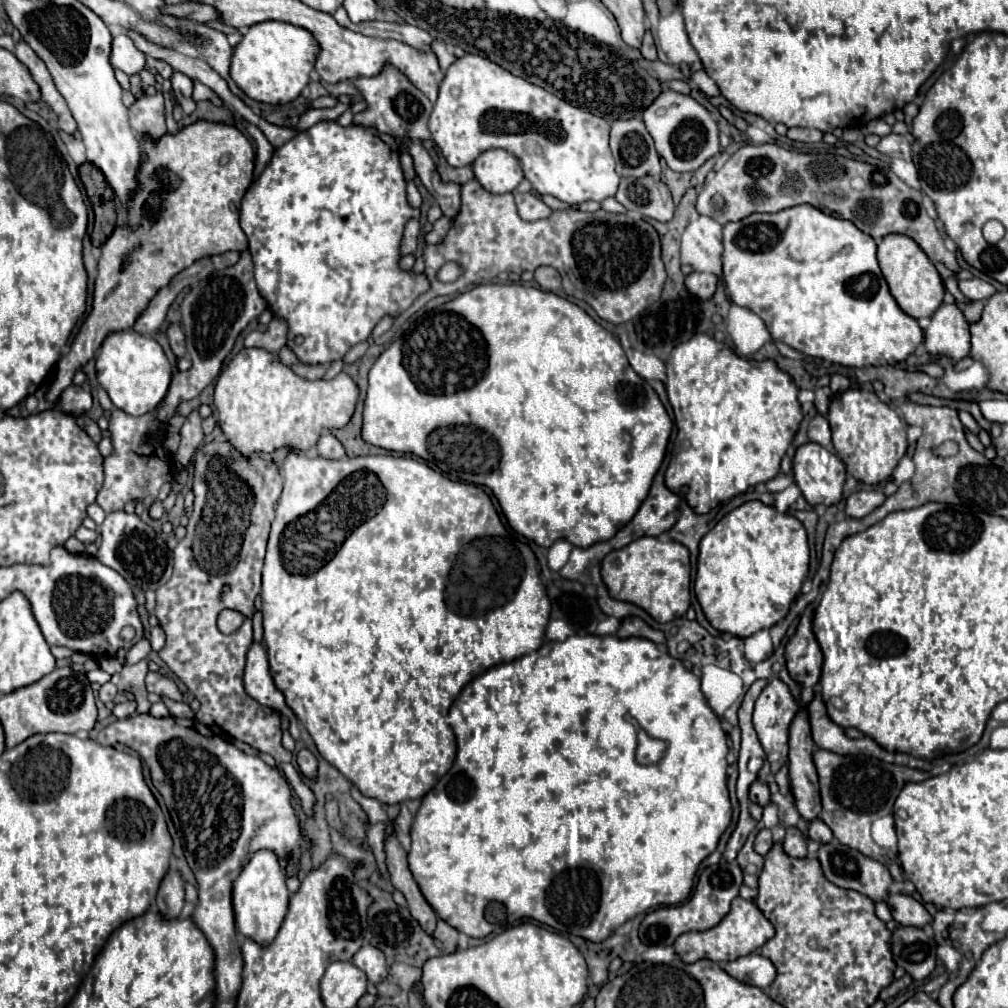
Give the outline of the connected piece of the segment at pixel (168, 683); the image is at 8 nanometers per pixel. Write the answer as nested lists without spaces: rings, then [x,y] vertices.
[[[155,673],[155,687],[149,687],[149,691],[157,693],[161,697],[169,697],[173,701],[181,701],[181,691],[175,685],[175,681],[165,677],[165,675],[161,675],[161,673]]]

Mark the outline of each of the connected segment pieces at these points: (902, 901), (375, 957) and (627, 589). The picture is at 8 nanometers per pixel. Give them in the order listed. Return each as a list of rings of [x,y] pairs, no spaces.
[[[891,893],[885,903],[891,909],[893,919],[899,925],[913,925],[913,927],[923,927],[927,923],[931,923],[931,915],[925,911],[925,907],[915,901],[911,895],[905,893]]]
[[[365,945],[361,947],[355,957],[353,957],[353,963],[367,975],[367,979],[371,983],[381,983],[387,979],[387,963],[385,963],[385,955],[371,947],[371,945]]]
[[[641,537],[619,551],[611,551],[601,563],[601,577],[609,595],[619,601],[633,603],[645,609],[655,621],[667,623],[683,617],[691,601],[691,567],[689,551],[675,541],[661,541],[657,537]]]

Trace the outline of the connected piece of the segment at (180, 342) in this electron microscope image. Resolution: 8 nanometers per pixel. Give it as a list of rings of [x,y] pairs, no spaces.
[[[171,323],[171,325],[167,327],[167,339],[169,339],[171,349],[173,349],[175,355],[179,355],[179,357],[185,355],[185,335],[183,335],[181,325]]]

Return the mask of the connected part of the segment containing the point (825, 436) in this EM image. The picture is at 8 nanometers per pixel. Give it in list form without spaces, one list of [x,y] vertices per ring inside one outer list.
[[[815,415],[809,421],[807,435],[809,435],[809,441],[813,441],[813,443],[819,443],[823,447],[831,445],[831,429],[829,429],[829,423],[823,415]]]

